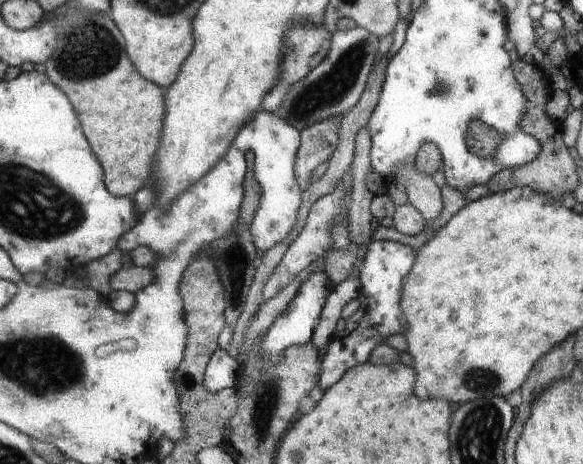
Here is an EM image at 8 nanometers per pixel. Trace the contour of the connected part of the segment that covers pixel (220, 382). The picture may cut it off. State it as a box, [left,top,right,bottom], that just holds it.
[205,348,241,392]

